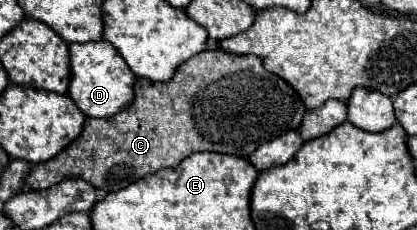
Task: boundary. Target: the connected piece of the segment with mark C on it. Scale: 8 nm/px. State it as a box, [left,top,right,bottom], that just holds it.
[26,49,308,193]

